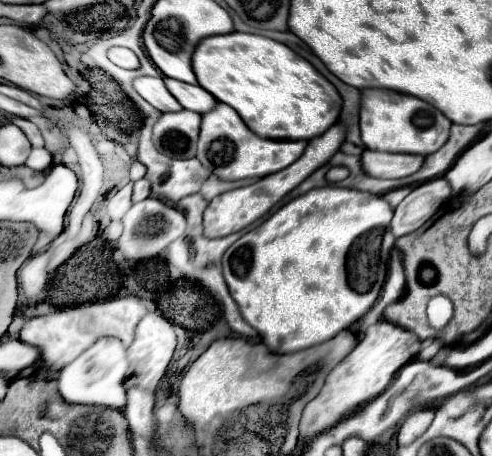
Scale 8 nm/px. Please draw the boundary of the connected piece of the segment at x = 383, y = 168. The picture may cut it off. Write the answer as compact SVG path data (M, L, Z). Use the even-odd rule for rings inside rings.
M365 149L361 155L363 171L371 177L381 179L401 179L413 175L425 157L421 155L397 155L397 153L381 153Z

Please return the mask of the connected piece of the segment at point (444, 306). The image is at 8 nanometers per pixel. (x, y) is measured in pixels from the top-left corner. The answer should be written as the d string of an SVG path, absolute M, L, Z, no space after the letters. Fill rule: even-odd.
M443 295L433 297L433 299L429 301L427 315L429 315L429 323L431 323L431 327L435 327L435 329L443 329L443 327L449 323L451 315L453 315L453 303L451 303L447 297L443 297Z

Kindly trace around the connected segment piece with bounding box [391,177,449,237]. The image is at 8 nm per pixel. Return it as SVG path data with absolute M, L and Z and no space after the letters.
M443 177L433 181L425 181L415 187L395 209L395 217L391 221L391 233L395 237L409 235L425 225L439 207L449 199L449 187Z

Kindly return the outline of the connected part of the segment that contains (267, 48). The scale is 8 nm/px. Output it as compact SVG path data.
M227 33L203 39L193 53L199 85L231 105L245 125L267 139L313 139L337 123L343 109L339 91L309 61L287 45L263 35Z

